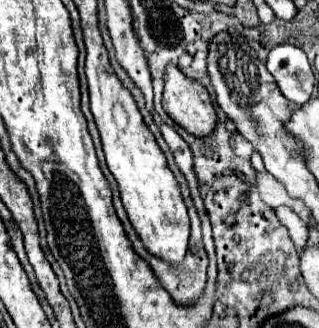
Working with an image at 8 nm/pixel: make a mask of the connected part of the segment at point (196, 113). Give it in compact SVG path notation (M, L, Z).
M169 65L165 73L163 109L167 115L195 137L207 137L217 127L217 115L207 89L185 77L177 65Z

